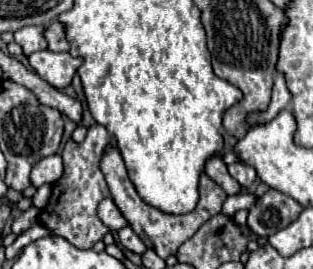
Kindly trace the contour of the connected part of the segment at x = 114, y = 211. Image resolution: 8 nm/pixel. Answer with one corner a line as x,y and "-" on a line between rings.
103,199
99,203
99,219
107,225
109,231
119,231
123,227
127,227
127,219
121,215
121,211
117,209
117,205
113,203
113,199

